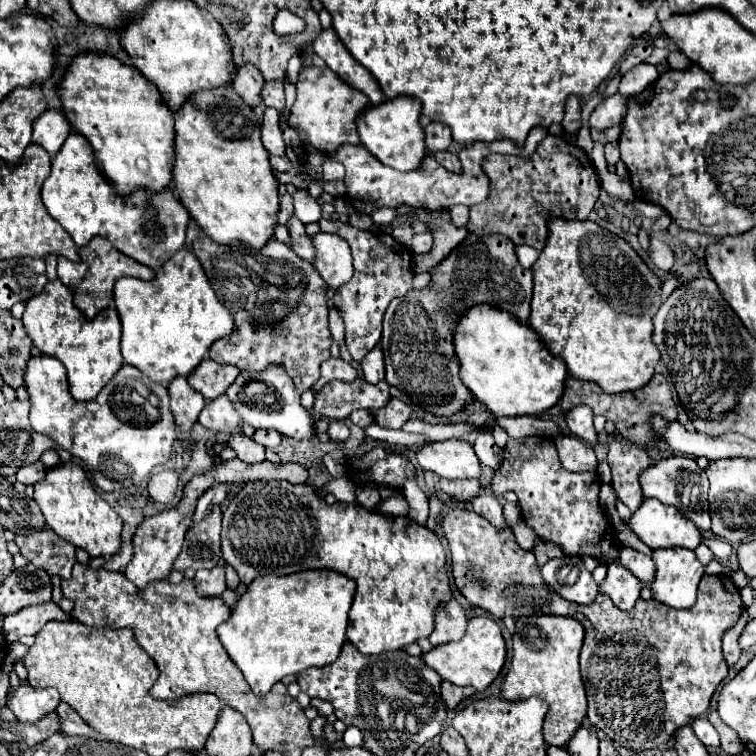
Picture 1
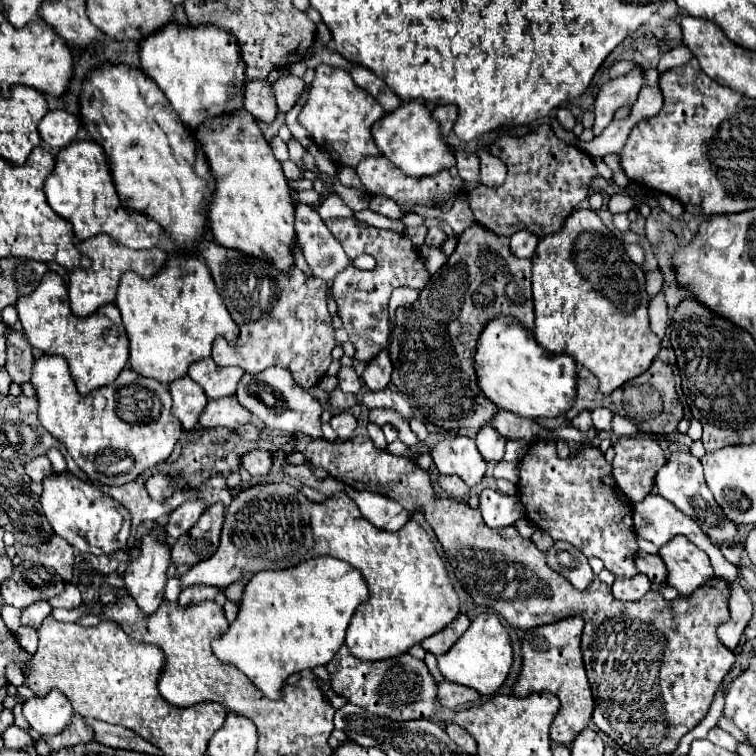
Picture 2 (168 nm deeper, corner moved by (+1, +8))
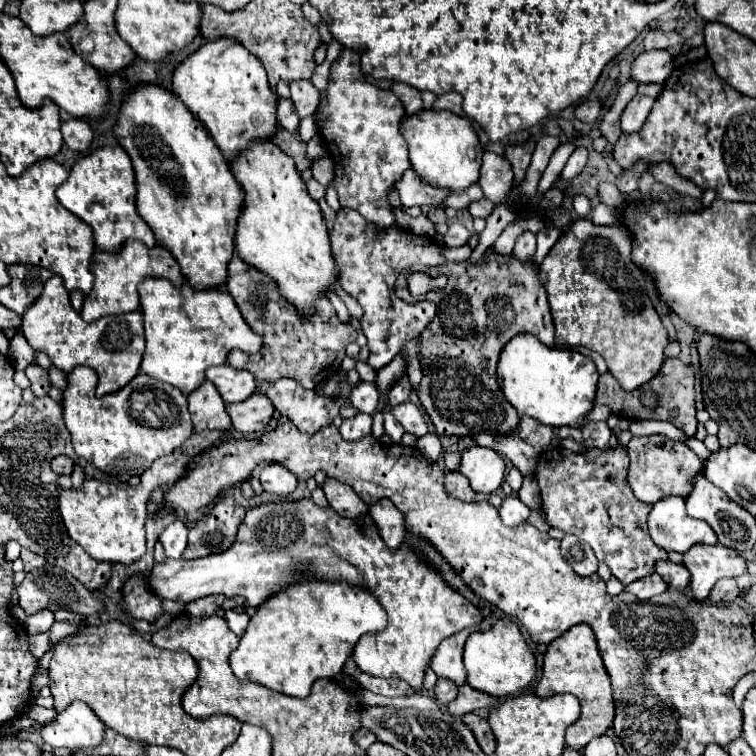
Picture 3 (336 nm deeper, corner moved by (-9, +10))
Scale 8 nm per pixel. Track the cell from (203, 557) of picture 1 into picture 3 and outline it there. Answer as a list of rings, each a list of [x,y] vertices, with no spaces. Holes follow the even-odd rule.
[[[224,497],[214,509],[198,519],[188,537],[184,559],[200,559],[226,551],[236,537],[236,529],[244,519],[246,509],[238,505],[232,497]]]

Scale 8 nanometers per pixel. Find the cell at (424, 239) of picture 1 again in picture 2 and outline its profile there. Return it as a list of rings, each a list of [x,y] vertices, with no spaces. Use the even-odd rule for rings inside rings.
[[[430,227],[428,229],[428,235],[426,235],[426,245],[436,245],[440,247],[444,241],[446,241],[446,233],[440,229],[440,227]]]

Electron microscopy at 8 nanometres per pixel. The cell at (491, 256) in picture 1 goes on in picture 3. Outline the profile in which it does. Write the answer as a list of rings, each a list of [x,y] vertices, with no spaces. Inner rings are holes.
[[[490,247],[476,263],[470,259],[444,263],[440,271],[448,277],[448,283],[444,289],[428,293],[428,299],[438,305],[438,311],[420,333],[424,377],[416,387],[416,395],[438,435],[514,433],[520,415],[500,393],[496,363],[502,345],[518,333],[530,333],[546,345],[556,345],[546,289],[538,277],[540,269],[532,261],[500,255]]]

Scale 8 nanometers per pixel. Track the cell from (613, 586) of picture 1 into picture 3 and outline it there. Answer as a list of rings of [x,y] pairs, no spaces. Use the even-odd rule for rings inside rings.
[[[652,573],[652,575],[638,579],[638,581],[624,587],[624,591],[636,595],[642,601],[646,601],[646,599],[650,599],[650,597],[654,597],[666,589],[668,589],[668,585],[666,585],[666,581],[662,581],[662,577],[658,573]]]

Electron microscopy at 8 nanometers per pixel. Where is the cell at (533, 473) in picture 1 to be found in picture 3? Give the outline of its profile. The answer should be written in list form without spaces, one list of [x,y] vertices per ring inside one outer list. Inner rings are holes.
[[[554,447],[540,455],[534,475],[540,487],[546,521],[588,543],[596,559],[610,565],[612,575],[620,579],[622,585],[654,573],[654,561],[666,559],[666,551],[652,541],[646,529],[650,505],[638,501],[628,487],[628,453],[624,447],[608,451],[588,449],[584,455]]]

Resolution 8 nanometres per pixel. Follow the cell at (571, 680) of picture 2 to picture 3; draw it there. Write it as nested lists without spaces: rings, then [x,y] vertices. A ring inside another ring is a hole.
[[[578,623],[548,645],[548,649],[544,653],[542,679],[536,685],[534,693],[540,697],[550,697],[556,693],[572,693],[580,699],[580,705],[582,705],[580,717],[576,723],[572,723],[566,729],[566,745],[568,747],[582,751],[588,745],[588,741],[606,733],[606,729],[610,727],[610,721],[614,719],[614,701],[612,701],[610,679],[602,665],[602,659],[600,659],[598,647],[596,647],[596,637],[594,637],[594,631],[590,629],[590,625]]]

